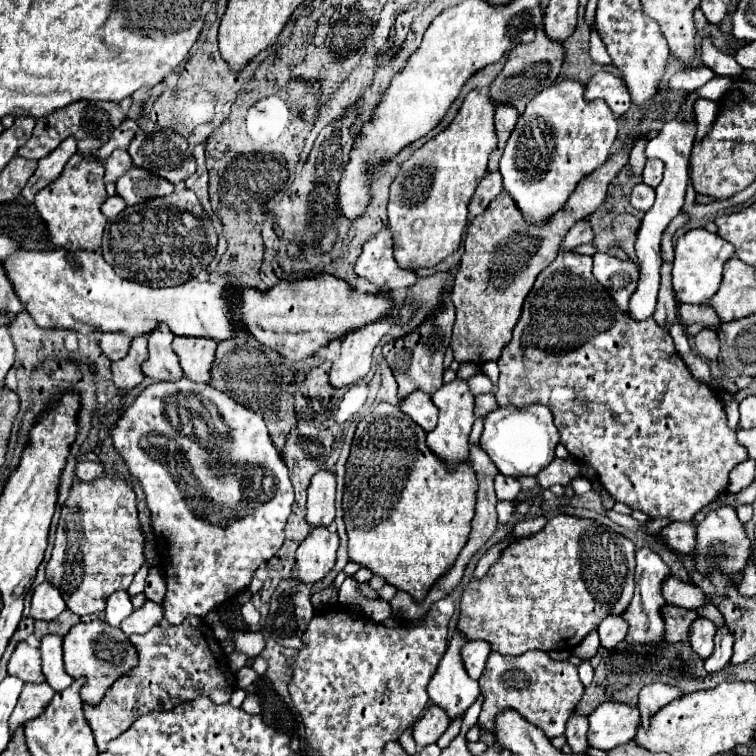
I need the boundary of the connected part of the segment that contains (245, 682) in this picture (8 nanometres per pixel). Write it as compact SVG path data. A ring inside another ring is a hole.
M243 667L236 674L237 687L245 689L258 680L260 676L250 667Z

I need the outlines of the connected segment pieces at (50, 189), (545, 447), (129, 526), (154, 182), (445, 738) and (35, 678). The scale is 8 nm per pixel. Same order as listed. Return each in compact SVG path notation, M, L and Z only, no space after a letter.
M74 154L62 174L42 188L36 194L36 208L46 222L48 228L48 240L56 248L64 248L68 252L68 262L72 268L78 270L74 262L74 254L80 250L96 250L102 244L102 232L106 228L106 216L100 212L100 206L106 202L108 194L104 190L104 166L100 162L92 162L82 158L80 154Z
M532 404L528 408L498 408L484 418L480 446L504 476L536 476L554 460L554 448L560 434L552 422L548 406Z
M106 470L100 480L72 484L70 496L60 510L60 522L56 528L52 558L46 564L46 580L60 590L66 606L74 614L90 616L102 612L106 606L106 598L112 592L126 590L132 584L134 574L144 564L144 538L138 526L140 524L138 524L136 494L128 482L112 476L110 470Z
M132 168L116 182L116 194L122 196L128 206L140 204L158 196L168 196L172 192L174 192L174 186L168 180L156 174L150 174L148 170L142 170L142 168Z
M460 716L460 720L452 720L452 724L448 726L448 730L440 736L440 740L436 742L440 748L446 748L456 736L458 736L458 732L460 732L460 726L462 726L462 720L464 720L464 716Z
M22 640L8 660L8 674L18 676L24 682L44 682L38 648L30 648L28 642Z

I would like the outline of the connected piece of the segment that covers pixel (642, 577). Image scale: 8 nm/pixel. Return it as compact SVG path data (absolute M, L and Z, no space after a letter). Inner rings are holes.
M648 546L644 548L638 548L636 550L636 570L634 570L634 598L632 602L628 604L626 612L624 612L624 618L628 620L630 628L628 628L628 634L626 634L626 642L636 646L636 644L652 644L652 646L658 646L662 642L662 632L664 632L664 624L662 624L662 618L660 618L660 608L666 604L662 594L660 594L660 586L662 586L662 580L670 576L670 568L662 562L662 558L652 552Z

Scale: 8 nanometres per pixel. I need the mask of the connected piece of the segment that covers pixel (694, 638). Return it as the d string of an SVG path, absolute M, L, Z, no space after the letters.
M698 616L692 622L692 628L688 632L688 642L700 658L708 658L712 654L712 650L714 650L714 632L716 632L716 626L708 618Z

